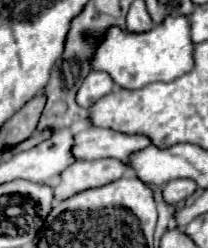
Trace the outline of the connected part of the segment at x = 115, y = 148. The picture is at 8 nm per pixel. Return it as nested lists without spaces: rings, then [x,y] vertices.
[[[88,128],[74,136],[72,156],[76,160],[98,160],[98,158],[120,158],[124,160],[130,152],[146,148],[150,140],[146,136],[124,136],[108,128]]]

